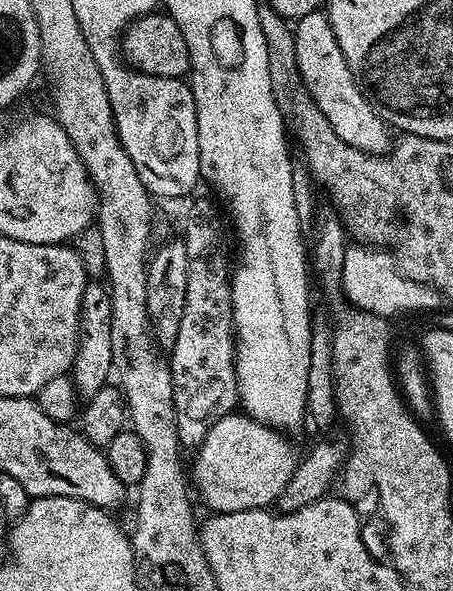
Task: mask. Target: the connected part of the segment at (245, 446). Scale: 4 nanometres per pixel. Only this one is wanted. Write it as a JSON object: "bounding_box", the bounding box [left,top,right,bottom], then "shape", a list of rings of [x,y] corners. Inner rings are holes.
{"bounding_box":[193,413,297,515],"shape":[[[232,413],[214,423],[209,433],[205,433],[203,442],[198,444],[199,456],[195,459],[195,481],[193,477],[194,486],[195,483],[199,486],[199,495],[211,506],[210,510],[224,515],[270,508],[281,493],[281,489],[285,489],[285,485],[291,483],[297,466],[295,447],[287,439],[290,438],[284,432],[277,431],[274,427],[267,427],[264,423],[258,423],[246,413]]]}

